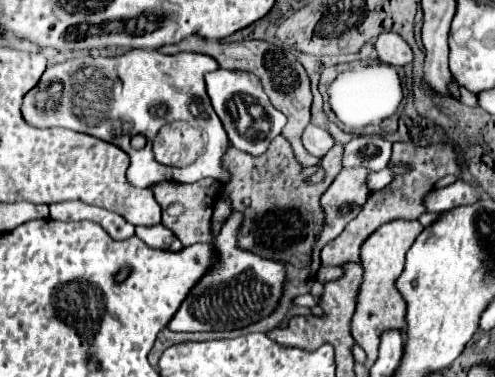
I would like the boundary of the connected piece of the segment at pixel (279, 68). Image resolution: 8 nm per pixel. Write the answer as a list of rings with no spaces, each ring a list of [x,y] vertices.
[[[188,37],[186,41],[180,41],[176,45],[168,45],[160,49],[162,53],[178,53],[178,51],[192,51],[192,53],[206,53],[210,57],[214,57],[218,61],[218,65],[222,69],[230,69],[230,71],[248,71],[254,73],[260,81],[262,87],[266,91],[266,95],[270,97],[270,103],[282,111],[288,117],[288,123],[282,131],[282,135],[288,139],[292,146],[294,155],[298,162],[304,167],[319,165],[321,158],[316,158],[306,153],[300,137],[302,131],[308,127],[310,123],[310,103],[312,103],[312,93],[310,93],[310,81],[306,77],[304,67],[296,61],[292,51],[274,47],[272,43],[266,41],[238,41],[238,43],[216,43],[216,41],[204,41],[200,37]]]

